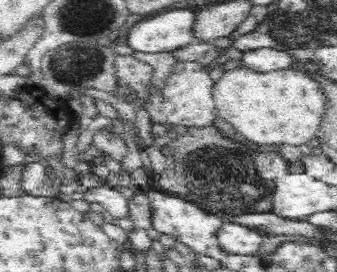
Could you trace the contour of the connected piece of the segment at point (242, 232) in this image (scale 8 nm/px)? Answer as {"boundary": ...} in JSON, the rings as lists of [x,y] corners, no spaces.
{"boundary":[[[227,220],[216,230],[216,242],[226,255],[255,255],[261,247],[263,237],[256,230]]]}

